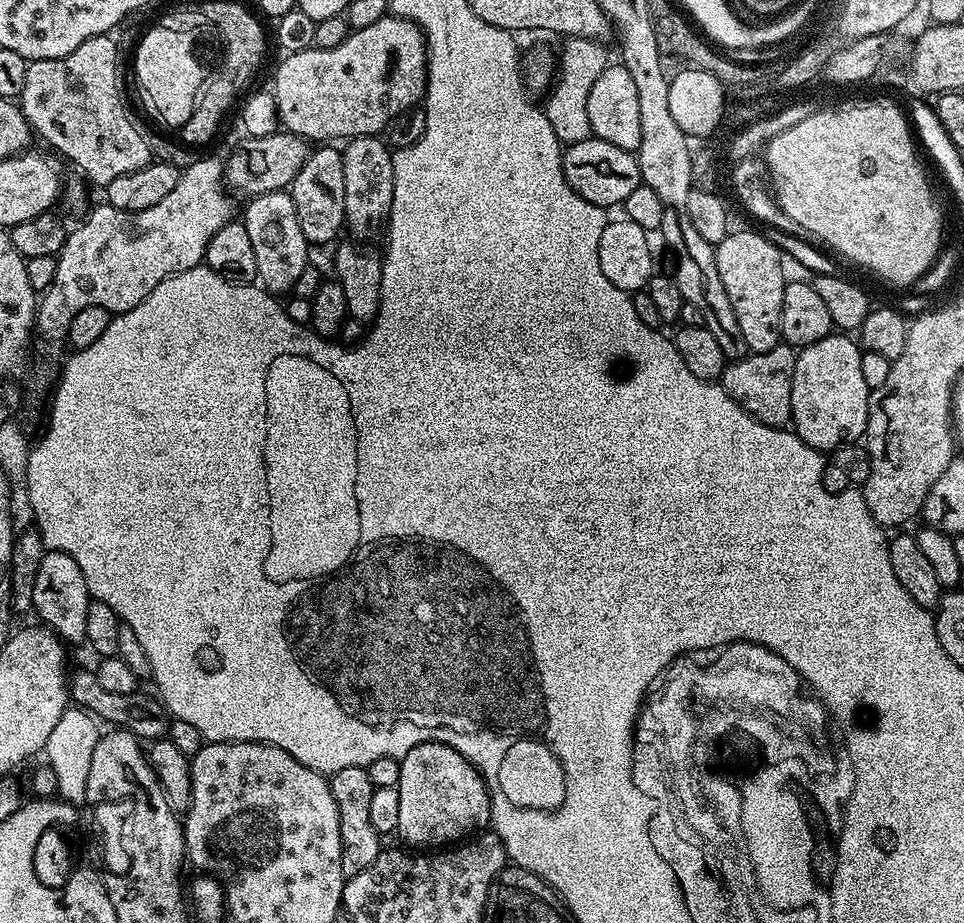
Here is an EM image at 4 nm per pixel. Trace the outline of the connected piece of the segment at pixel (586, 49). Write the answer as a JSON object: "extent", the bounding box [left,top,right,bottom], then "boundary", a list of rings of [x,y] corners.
{"extent":[544,37,608,145],"boundary":[[[571,37],[564,44],[562,52],[558,54],[557,71],[547,93],[549,96],[547,102],[544,102],[544,109],[557,138],[561,143],[569,145],[587,140],[591,135],[586,111],[587,99],[594,82],[607,67],[608,58],[604,46],[599,41]]]}

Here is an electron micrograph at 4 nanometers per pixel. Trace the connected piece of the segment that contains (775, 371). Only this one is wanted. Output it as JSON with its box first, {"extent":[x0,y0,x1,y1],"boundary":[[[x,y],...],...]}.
{"extent":[718,343,797,428],"boundary":[[[778,343],[774,350],[765,352],[753,352],[745,354],[740,360],[734,360],[724,365],[718,383],[758,422],[766,426],[783,428],[792,419],[792,407],[790,406],[790,386],[794,382],[794,362],[797,349],[786,343]]]}

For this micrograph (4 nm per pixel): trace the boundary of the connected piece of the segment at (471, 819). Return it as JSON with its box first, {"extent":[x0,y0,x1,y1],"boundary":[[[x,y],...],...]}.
{"extent":[396,740,492,846],"boundary":[[[431,740],[425,744],[414,746],[404,757],[402,757],[400,760],[400,783],[396,785],[396,789],[398,790],[398,803],[400,803],[396,832],[398,833],[398,836],[401,836],[401,838],[405,840],[403,843],[408,846],[416,846],[412,844],[448,846],[453,842],[460,842],[465,838],[471,837],[473,833],[475,833],[477,830],[483,829],[492,819],[492,799],[488,797],[488,787],[484,785],[484,777],[480,775],[480,772],[476,769],[476,767],[474,767],[473,764],[469,762],[469,760],[462,758],[462,754],[458,754],[458,750],[454,750],[445,744],[440,744],[436,740]]]}

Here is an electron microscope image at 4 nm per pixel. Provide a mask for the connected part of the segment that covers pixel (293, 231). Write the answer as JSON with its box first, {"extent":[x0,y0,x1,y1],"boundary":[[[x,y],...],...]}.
{"extent":[242,191,310,294],"boundary":[[[287,191],[267,192],[251,197],[247,204],[248,209],[242,216],[242,223],[246,226],[246,234],[250,234],[250,242],[254,246],[254,262],[259,283],[273,294],[291,293],[304,268],[310,264],[310,245],[302,234],[302,228],[298,226],[292,197]]]}

